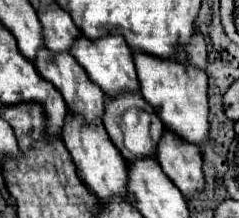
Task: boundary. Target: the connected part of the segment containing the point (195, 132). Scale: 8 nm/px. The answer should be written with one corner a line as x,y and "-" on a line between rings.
134,53
134,61
138,69
140,93
162,119
164,127
178,135
182,141
192,143
202,151
210,139
206,73
200,69
184,67
176,61
154,61
154,57
142,57
142,53

